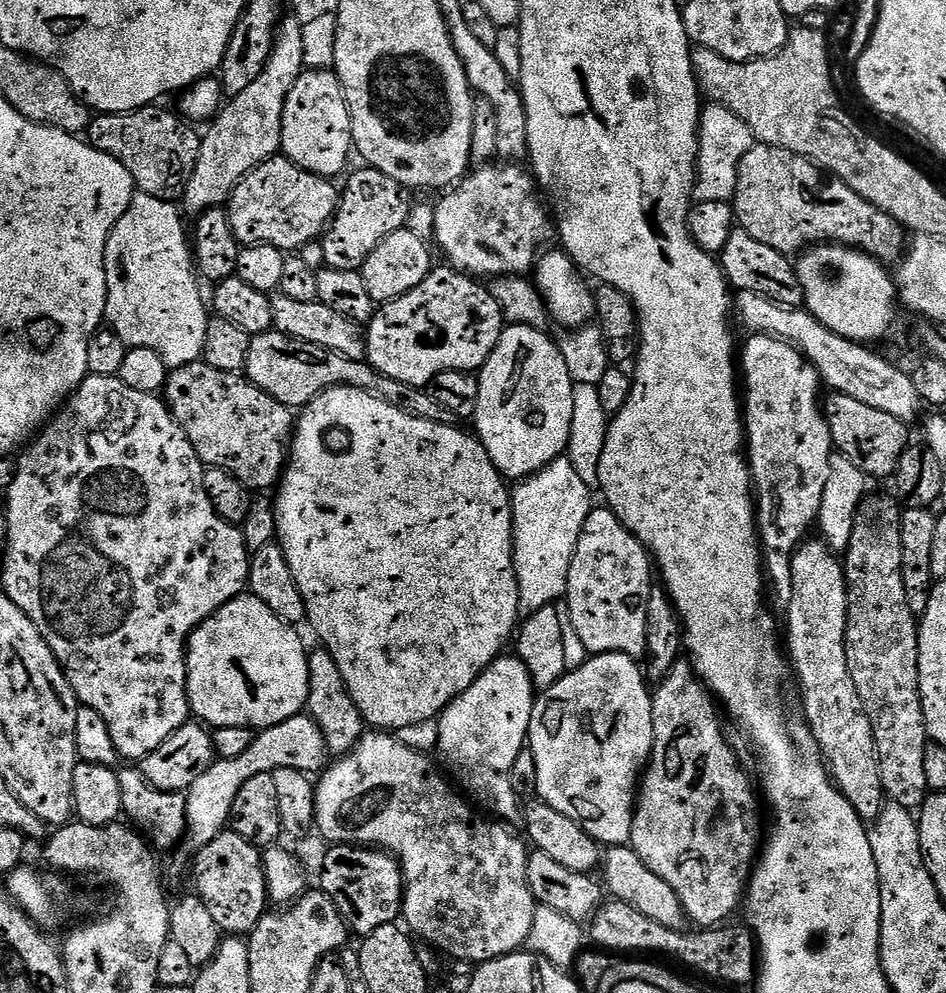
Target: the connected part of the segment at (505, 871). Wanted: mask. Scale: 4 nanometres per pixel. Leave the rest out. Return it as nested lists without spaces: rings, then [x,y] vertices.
[[[365,731],[355,748],[323,769],[320,784],[318,780],[315,785],[315,827],[318,832],[320,828],[329,845],[359,844],[393,853],[404,872],[402,920],[407,931],[437,953],[445,952],[456,960],[473,960],[473,965],[479,966],[527,945],[538,907],[526,878],[529,849],[523,839],[520,841],[508,829],[511,827],[507,823],[479,816],[463,800],[465,797],[448,785],[449,777],[432,765],[432,759],[431,755],[402,746],[387,731]]]

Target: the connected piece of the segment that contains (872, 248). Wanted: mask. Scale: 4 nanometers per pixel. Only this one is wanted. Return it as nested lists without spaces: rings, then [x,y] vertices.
[[[757,142],[746,154],[746,158],[742,158],[738,170],[734,216],[739,227],[746,234],[750,234],[750,238],[758,238],[758,242],[785,254],[799,253],[805,246],[817,242],[831,242],[844,244],[847,248],[856,248],[881,262],[899,261],[906,252],[904,225],[883,212],[881,208],[875,208],[870,202],[866,202],[866,198],[854,194],[854,190],[850,190],[848,184],[843,184],[838,179],[831,182],[827,179],[820,180],[820,176],[822,177],[821,169],[804,156]]]

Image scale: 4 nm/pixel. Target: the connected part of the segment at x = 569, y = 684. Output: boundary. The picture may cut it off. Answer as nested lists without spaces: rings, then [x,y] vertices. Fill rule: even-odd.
[[[601,652],[593,655],[580,668],[566,671],[560,680],[554,682],[550,687],[543,689],[537,695],[536,705],[530,718],[530,730],[528,731],[526,744],[534,754],[534,762],[538,762],[538,786],[536,787],[536,792],[539,799],[543,803],[549,804],[554,810],[558,810],[558,814],[566,814],[566,818],[574,818],[574,822],[582,824],[586,830],[586,834],[593,836],[597,844],[601,846],[627,845],[632,839],[632,814],[636,807],[638,785],[642,779],[642,773],[647,769],[652,754],[653,738],[652,692],[641,665],[633,657],[621,652]]]

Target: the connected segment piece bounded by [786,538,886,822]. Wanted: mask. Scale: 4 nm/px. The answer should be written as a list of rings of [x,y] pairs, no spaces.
[[[805,539],[792,555],[792,596],[786,601],[788,608],[788,640],[786,636],[786,656],[790,668],[796,671],[800,683],[800,700],[804,703],[803,719],[818,742],[824,762],[828,765],[828,775],[836,783],[840,793],[854,806],[861,820],[871,822],[876,819],[886,803],[878,750],[874,742],[874,730],[858,698],[858,686],[850,678],[850,662],[846,662],[846,622],[848,621],[848,583],[844,577],[841,557],[828,547],[823,539]]]

